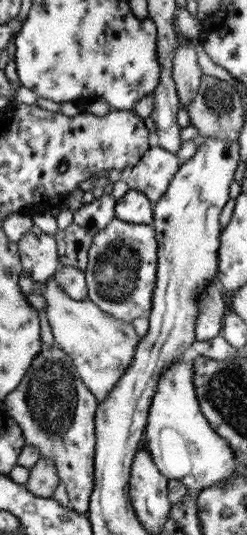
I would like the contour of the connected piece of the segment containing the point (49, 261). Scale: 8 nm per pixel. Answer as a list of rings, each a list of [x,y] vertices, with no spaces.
[[[32,225],[16,244],[23,275],[30,276],[37,288],[42,288],[60,270],[56,236],[47,235]]]

